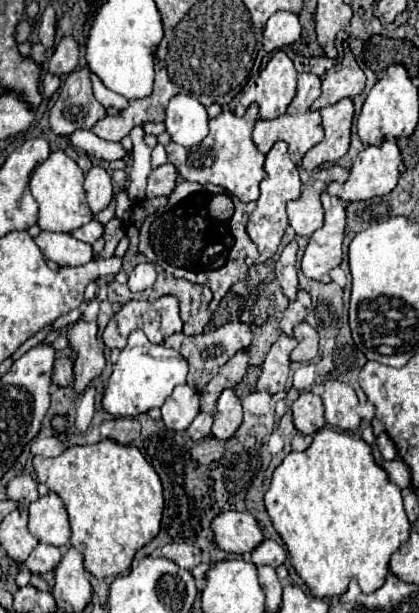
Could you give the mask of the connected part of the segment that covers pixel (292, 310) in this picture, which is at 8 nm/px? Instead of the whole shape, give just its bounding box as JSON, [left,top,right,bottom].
[280,291,310,337]

